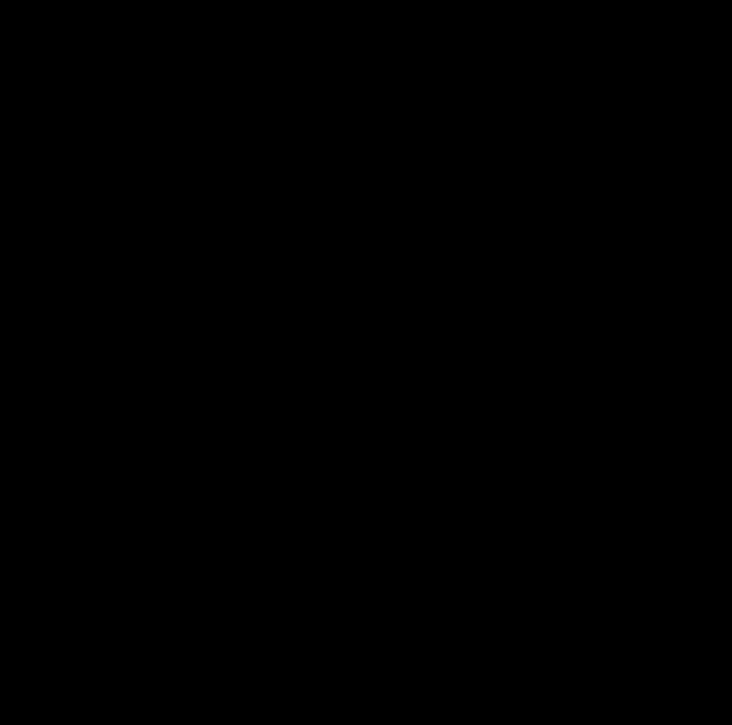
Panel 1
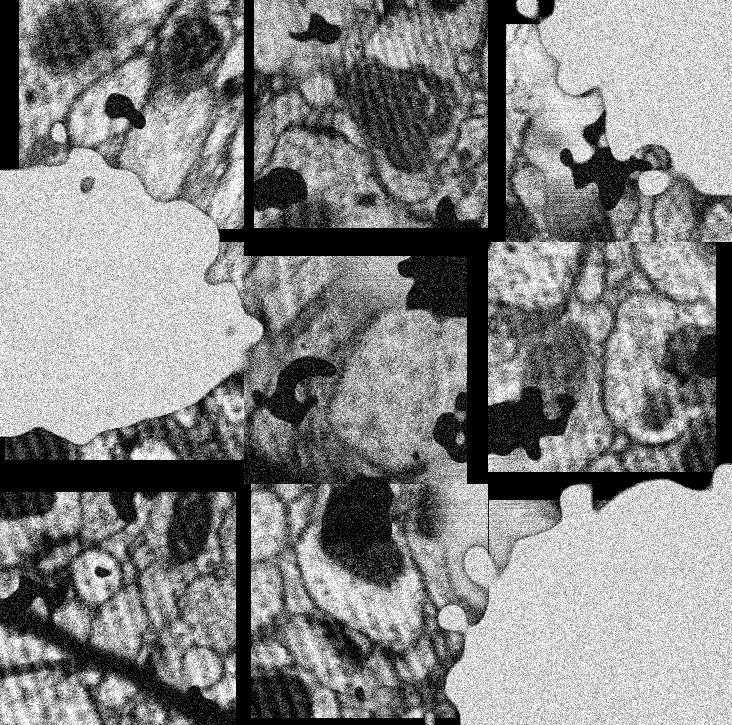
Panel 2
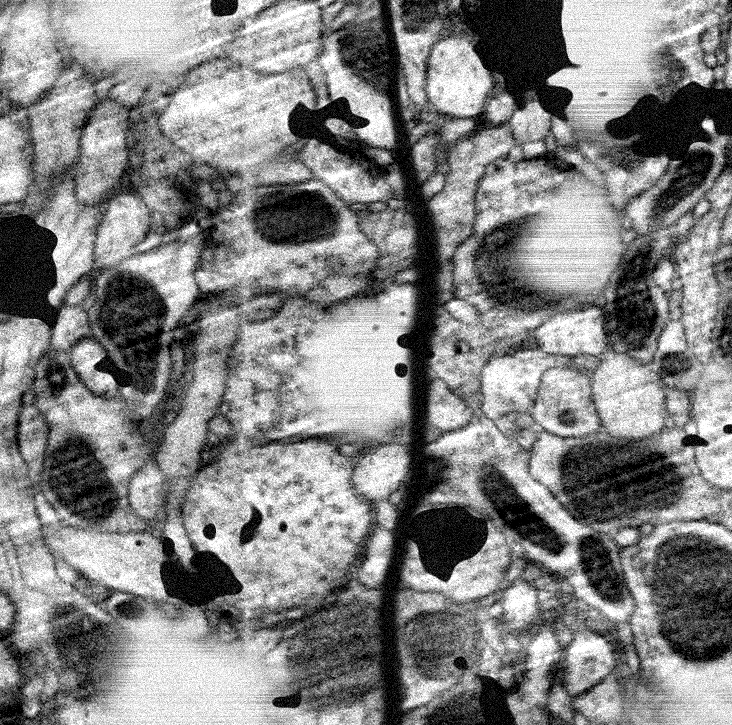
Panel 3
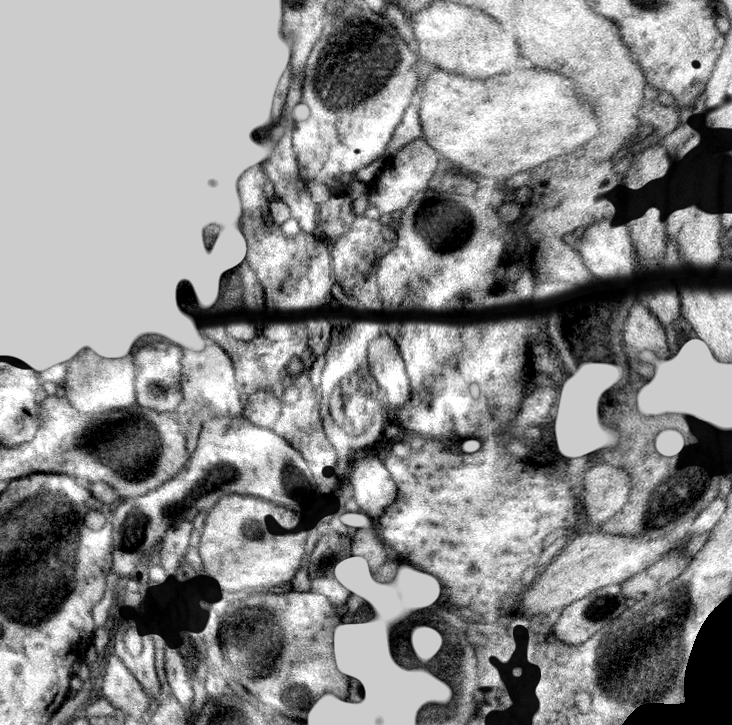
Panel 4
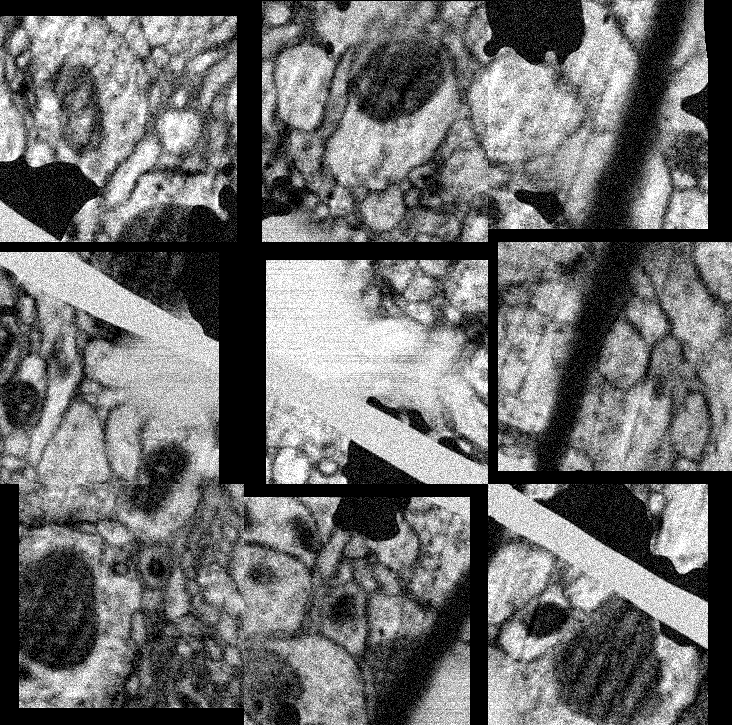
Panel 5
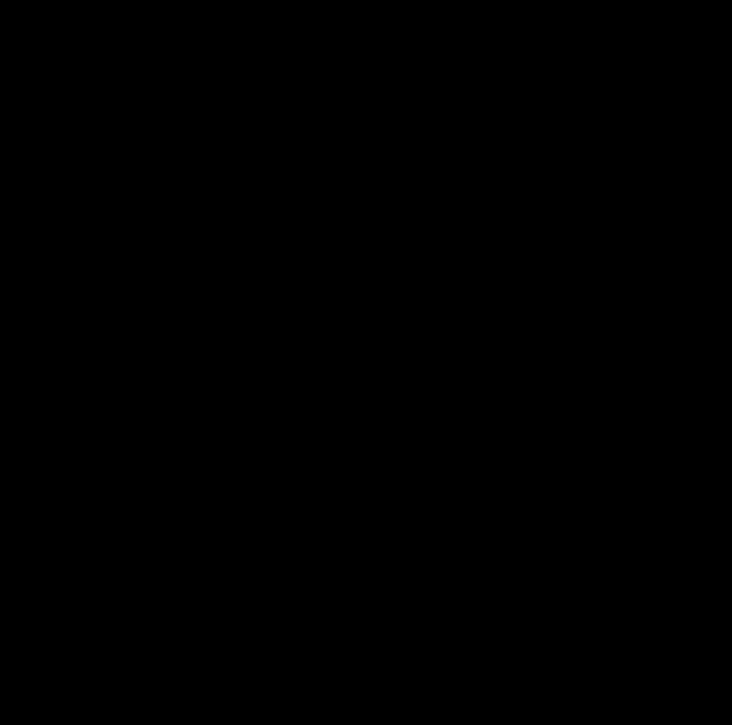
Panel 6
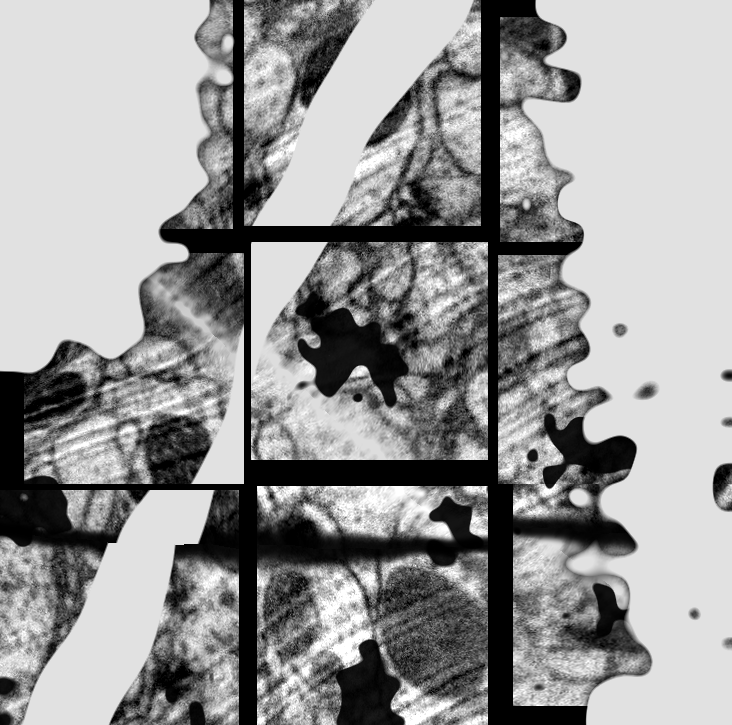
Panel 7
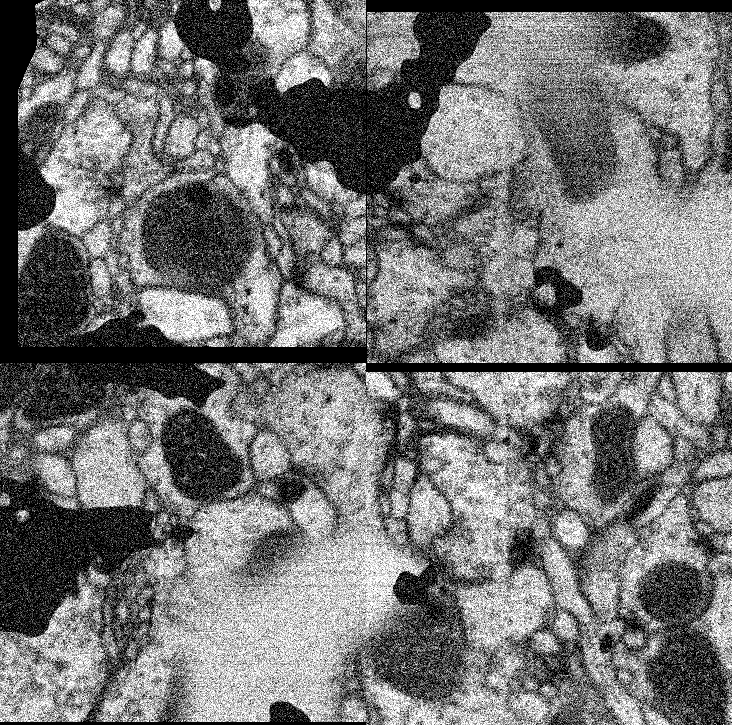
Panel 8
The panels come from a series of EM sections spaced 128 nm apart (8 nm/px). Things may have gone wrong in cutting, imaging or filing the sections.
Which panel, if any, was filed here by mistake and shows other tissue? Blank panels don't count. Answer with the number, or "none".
none

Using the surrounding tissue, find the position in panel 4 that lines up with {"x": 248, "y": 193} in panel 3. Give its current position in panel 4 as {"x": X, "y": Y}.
{"x": 483, "y": 200}

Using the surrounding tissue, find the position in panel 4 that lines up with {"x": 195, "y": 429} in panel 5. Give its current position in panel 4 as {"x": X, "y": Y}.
{"x": 222, "y": 380}

